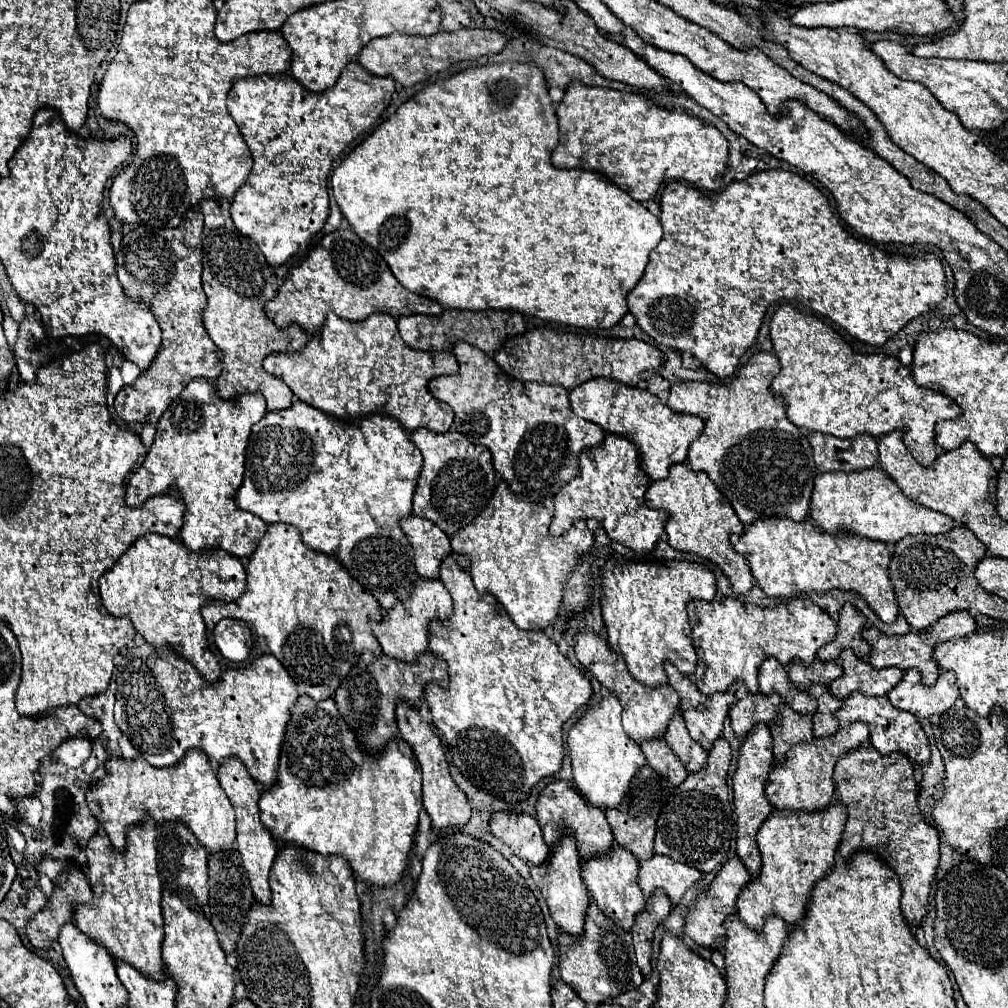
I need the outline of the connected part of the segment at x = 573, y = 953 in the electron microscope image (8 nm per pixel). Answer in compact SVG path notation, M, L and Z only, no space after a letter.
M594 904L586 914L584 936L574 938L570 934L558 934L558 954L560 954L560 974L562 980L574 988L574 992L592 1006L604 1004L624 992L638 988L640 970L636 966L636 956L632 948L630 932L622 932L622 928L614 928Z

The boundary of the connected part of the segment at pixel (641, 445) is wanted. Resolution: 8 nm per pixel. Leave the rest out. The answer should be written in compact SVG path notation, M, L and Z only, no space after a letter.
M594 378L580 384L570 392L570 404L574 414L602 426L608 434L620 434L636 444L638 466L650 480L666 478L672 464L686 462L690 444L700 436L704 422L692 414L676 414L662 404L648 390L630 388L614 380Z

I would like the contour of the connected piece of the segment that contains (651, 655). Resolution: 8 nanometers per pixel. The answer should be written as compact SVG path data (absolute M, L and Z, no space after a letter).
M610 558L602 570L602 614L606 622L608 642L618 652L626 664L634 680L644 684L646 688L660 688L666 684L664 662L674 664L684 676L696 672L696 648L692 644L692 628L688 622L688 602L690 600L714 600L716 596L716 578L702 564L690 562L624 562L618 564Z

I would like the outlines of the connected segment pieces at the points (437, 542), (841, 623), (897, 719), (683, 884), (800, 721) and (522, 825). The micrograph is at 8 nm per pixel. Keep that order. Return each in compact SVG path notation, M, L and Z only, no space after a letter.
M410 516L402 520L402 530L414 548L416 570L424 580L438 580L438 568L446 556L452 556L448 536L430 520Z
M846 604L838 616L836 638L818 650L818 658L822 662L832 662L840 658L840 652L844 648L852 648L860 660L866 660L870 646L862 640L864 626L866 626L866 616L860 610L856 610L852 604Z
M850 696L850 700L844 702L844 706L834 714L834 718L840 724L852 724L852 722L864 722L870 730L870 742L880 754L890 754L890 752L902 752L908 756L908 760L914 766L924 766L930 762L930 748L928 748L928 738L918 724L914 714L908 714L904 710L898 710L890 704L886 696L878 698L868 698L868 696Z
M658 854L646 860L646 864L640 864L638 874L638 884L646 898L650 898L656 890L664 890L674 906L678 906L686 890L698 886L700 880L702 874L696 868L688 868L682 862Z
M782 704L782 724L778 724L778 732L774 732L772 738L774 738L774 758L778 764L782 764L790 748L814 740L812 718L798 716L796 712L790 712L786 704Z
M494 814L490 818L490 830L526 864L542 866L548 860L550 850L544 844L536 818L528 814Z

